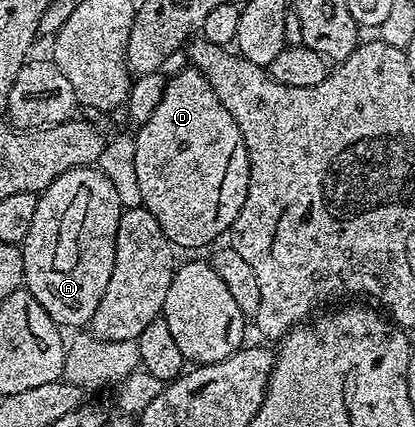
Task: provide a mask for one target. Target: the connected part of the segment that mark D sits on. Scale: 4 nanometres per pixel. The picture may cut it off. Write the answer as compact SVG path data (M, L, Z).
M184 68L165 84L163 100L155 104L155 112L146 122L136 127L133 143L135 144L135 177L139 180L141 205L159 220L159 228L172 242L174 247L185 250L197 250L208 242L216 240L220 234L228 235L233 228L243 200L247 200L249 183L249 157L239 124L223 108L215 88L198 70Z

